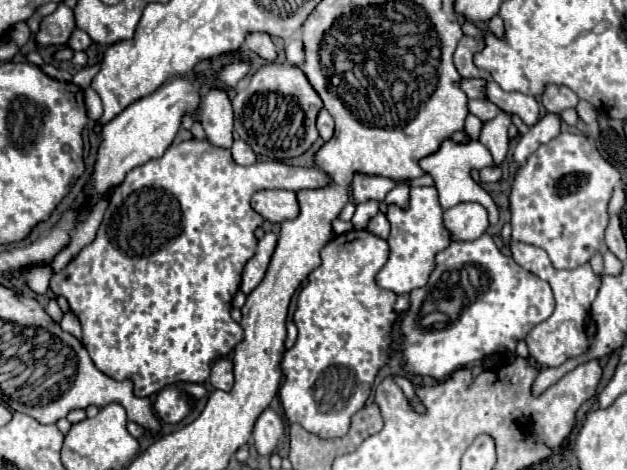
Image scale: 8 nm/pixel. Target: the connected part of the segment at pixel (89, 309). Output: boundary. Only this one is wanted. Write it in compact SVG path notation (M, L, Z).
M185 140L181 144L173 144L165 150L161 158L149 160L143 166L137 166L127 174L127 178L115 188L109 208L105 212L105 218L97 230L97 238L85 246L59 274L53 274L51 278L51 290L55 296L65 296L69 302L71 312L79 318L83 326L83 344L93 360L93 364L105 372L107 376L115 380L131 380L135 386L135 394L139 398L149 398L163 390L169 384L177 382L195 382L195 384L205 384L209 378L209 368L217 358L225 358L241 340L243 340L243 328L231 318L231 300L235 292L239 290L241 284L241 272L243 266L255 256L257 250L257 238L255 230L263 224L263 216L257 214L251 208L251 196L257 190L265 188L283 188L283 190L305 190L305 188L323 188L329 186L333 180L329 178L327 172L319 168L301 168L301 166L289 166L283 161L266 160L255 162L251 166L239 166L229 150L211 146L207 140Z

